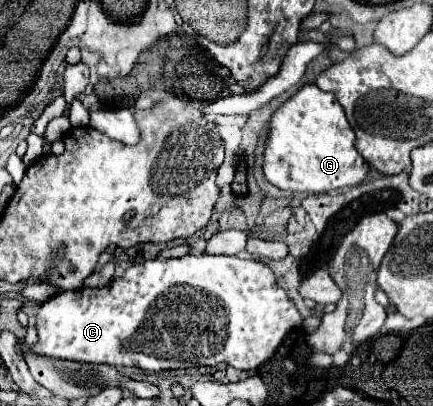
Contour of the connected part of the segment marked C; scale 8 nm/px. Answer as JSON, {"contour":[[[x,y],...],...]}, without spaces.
{"contour":[[[204,252],[132,264],[122,278],[102,288],[78,288],[48,298],[38,312],[40,342],[36,344],[36,352],[80,362],[140,366],[154,374],[160,370],[220,364],[238,370],[256,370],[272,358],[288,330],[301,326],[302,322],[298,308],[288,300],[288,294],[266,264],[252,258],[212,256]]]}

